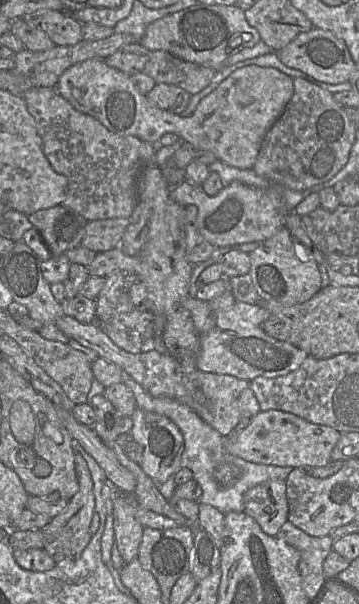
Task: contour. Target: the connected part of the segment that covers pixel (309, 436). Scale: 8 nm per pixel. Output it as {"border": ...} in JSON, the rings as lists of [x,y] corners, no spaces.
{"border":[[[280,410],[260,411],[240,432],[232,432],[225,440],[226,451],[259,464],[297,467],[327,465],[341,437],[336,429],[311,423],[295,414]]]}

